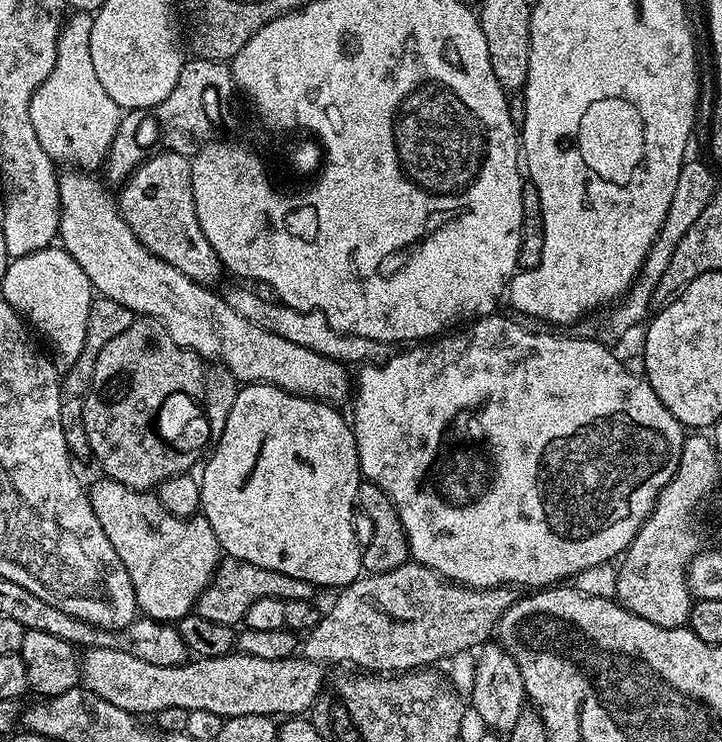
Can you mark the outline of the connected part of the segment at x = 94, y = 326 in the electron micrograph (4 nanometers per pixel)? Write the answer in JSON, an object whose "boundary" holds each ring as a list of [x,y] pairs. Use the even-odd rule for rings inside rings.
{"boundary":[[[97,295],[92,301],[89,308],[89,317],[86,321],[85,348],[78,360],[74,362],[73,368],[63,373],[62,376],[62,399],[60,401],[62,426],[64,427],[66,446],[73,457],[79,458],[79,456],[87,457],[89,455],[88,439],[82,422],[82,410],[84,409],[83,399],[92,383],[94,362],[105,342],[110,338],[118,338],[118,334],[122,334],[122,330],[127,330],[132,325],[133,319],[134,313],[126,306],[122,306],[122,302],[114,302],[114,298]]]}

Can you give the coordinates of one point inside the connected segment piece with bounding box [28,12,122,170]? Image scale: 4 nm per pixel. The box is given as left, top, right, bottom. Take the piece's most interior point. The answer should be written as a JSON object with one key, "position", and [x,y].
{"position":[75,120]}

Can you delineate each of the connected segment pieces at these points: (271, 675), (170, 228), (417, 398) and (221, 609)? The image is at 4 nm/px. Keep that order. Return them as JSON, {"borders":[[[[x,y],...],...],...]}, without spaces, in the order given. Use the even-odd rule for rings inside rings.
{"borders":[[[[89,648],[83,653],[80,674],[83,687],[92,691],[99,698],[104,698],[120,710],[133,714],[149,712],[155,714],[178,706],[190,714],[209,712],[219,718],[231,718],[242,714],[262,714],[273,718],[292,718],[304,714],[316,703],[317,696],[325,691],[325,665],[316,664],[313,660],[289,658],[286,660],[267,660],[243,654],[229,654],[218,658],[192,658],[174,666],[154,666],[136,658],[133,654],[118,649]]],[[[180,152],[149,155],[124,181],[119,192],[120,217],[134,230],[138,242],[142,242],[146,250],[174,266],[174,270],[182,270],[186,278],[205,286],[216,286],[222,265],[198,222],[192,189],[192,161],[187,155],[184,157]]],[[[500,315],[481,316],[479,320],[461,327],[451,334],[444,334],[439,338],[432,338],[427,342],[420,342],[415,346],[405,347],[408,349],[405,352],[398,353],[397,356],[392,354],[379,362],[369,362],[363,365],[359,369],[360,377],[355,377],[354,380],[354,404],[356,400],[356,409],[353,410],[352,416],[350,412],[350,423],[352,425],[352,433],[356,436],[356,445],[358,446],[360,475],[367,483],[376,484],[379,488],[384,489],[384,493],[394,502],[394,506],[398,510],[398,518],[402,522],[404,533],[408,539],[408,550],[411,559],[415,563],[434,570],[446,580],[451,580],[470,588],[519,586],[521,589],[524,587],[524,590],[543,590],[549,586],[559,585],[561,582],[571,581],[580,571],[584,571],[588,567],[596,567],[599,564],[615,561],[617,557],[628,551],[628,547],[632,544],[632,539],[636,537],[638,530],[644,525],[648,515],[651,514],[658,494],[667,486],[670,478],[674,478],[674,470],[678,470],[678,462],[682,454],[686,432],[682,425],[670,414],[670,410],[666,410],[666,406],[662,406],[658,394],[654,394],[654,390],[649,386],[647,379],[640,374],[635,376],[615,356],[614,353],[616,352],[611,347],[604,347],[594,340],[576,340],[569,334],[551,336],[548,332],[527,332],[522,325],[515,324],[514,321],[507,320],[506,317]]],[[[221,559],[216,572],[204,592],[196,600],[195,615],[210,618],[210,622],[222,622],[233,626],[244,619],[246,610],[258,602],[258,598],[278,598],[279,600],[310,600],[314,596],[314,585],[302,578],[290,578],[290,574],[278,574],[278,570],[266,570],[245,560]]]]}

